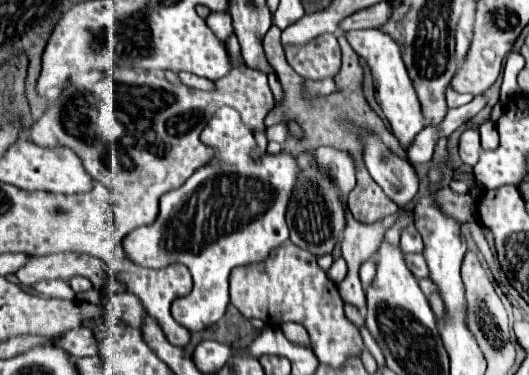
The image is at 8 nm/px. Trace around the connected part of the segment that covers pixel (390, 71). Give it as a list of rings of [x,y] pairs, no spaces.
[[[358,29],[358,31],[348,31],[346,33],[348,43],[352,45],[352,49],[366,59],[366,63],[372,69],[374,75],[374,87],[376,87],[376,101],[384,113],[384,117],[390,123],[390,131],[392,135],[400,141],[400,145],[404,147],[404,151],[408,151],[408,147],[412,145],[414,137],[424,129],[424,117],[420,115],[420,103],[416,99],[416,91],[412,87],[412,81],[408,79],[402,55],[400,55],[400,45],[392,39],[388,39],[388,35],[384,35],[378,29]]]

